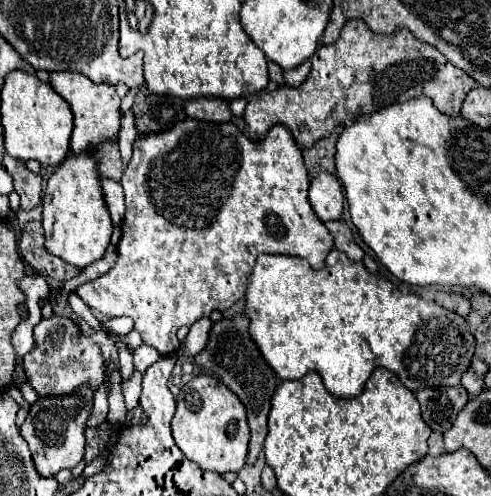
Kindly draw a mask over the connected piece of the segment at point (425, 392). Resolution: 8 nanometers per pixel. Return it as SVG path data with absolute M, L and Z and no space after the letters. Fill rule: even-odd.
M440 387L440 389L422 389L416 393L422 407L422 419L432 431L444 433L452 427L456 415L468 403L468 393L464 387Z

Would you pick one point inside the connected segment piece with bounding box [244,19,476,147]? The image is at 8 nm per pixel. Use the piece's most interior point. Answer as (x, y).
(362, 71)

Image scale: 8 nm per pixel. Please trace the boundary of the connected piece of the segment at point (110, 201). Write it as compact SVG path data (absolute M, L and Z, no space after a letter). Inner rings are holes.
M102 179L102 193L112 217L112 223L116 227L122 225L124 221L124 211L126 211L126 203L124 203L124 193L122 193L122 185L112 181L112 179Z

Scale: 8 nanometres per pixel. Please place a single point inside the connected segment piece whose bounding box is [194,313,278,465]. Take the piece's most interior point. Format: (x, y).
(231, 353)

